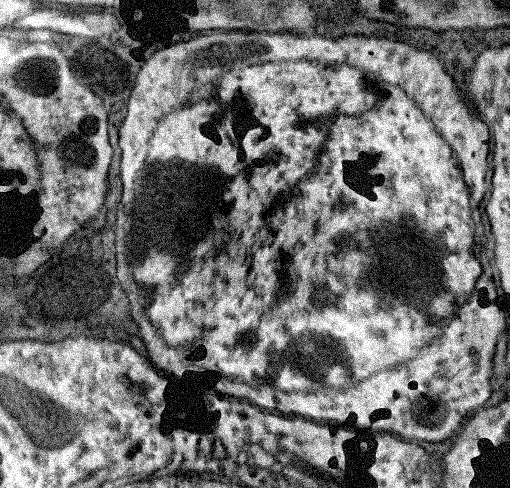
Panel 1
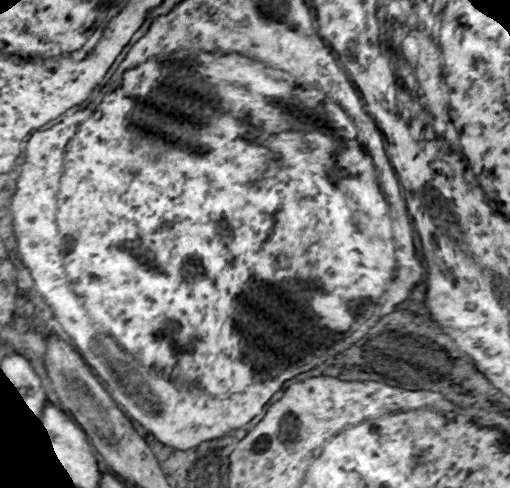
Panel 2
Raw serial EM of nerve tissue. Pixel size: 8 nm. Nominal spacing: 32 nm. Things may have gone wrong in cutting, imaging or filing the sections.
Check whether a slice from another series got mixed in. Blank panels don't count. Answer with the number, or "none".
none

